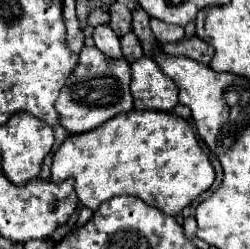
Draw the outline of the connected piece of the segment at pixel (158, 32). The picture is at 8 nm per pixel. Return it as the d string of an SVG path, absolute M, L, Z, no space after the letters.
M151 18L151 30L157 38L157 42L165 44L165 42L177 42L181 38L185 38L185 32L181 26L175 24L163 24L163 20L155 20Z

